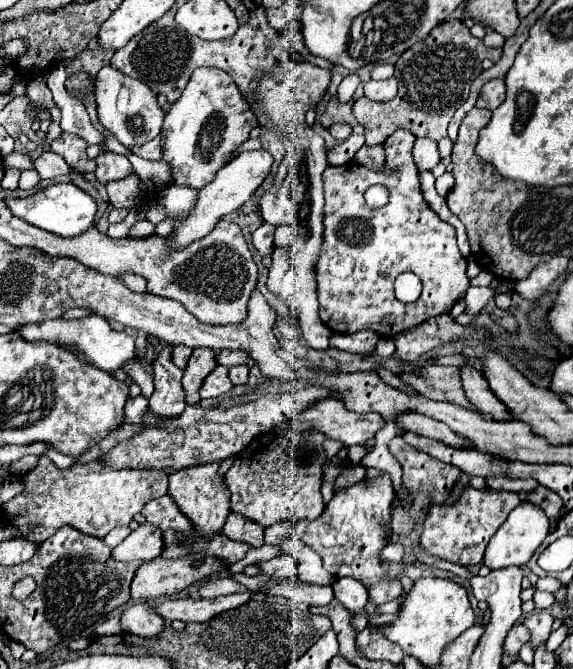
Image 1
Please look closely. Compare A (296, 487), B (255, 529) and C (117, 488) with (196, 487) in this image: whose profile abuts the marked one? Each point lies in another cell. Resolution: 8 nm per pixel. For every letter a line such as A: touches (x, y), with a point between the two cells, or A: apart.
A: touches (227, 491)
B: touches (224, 521)
C: touches (168, 482)

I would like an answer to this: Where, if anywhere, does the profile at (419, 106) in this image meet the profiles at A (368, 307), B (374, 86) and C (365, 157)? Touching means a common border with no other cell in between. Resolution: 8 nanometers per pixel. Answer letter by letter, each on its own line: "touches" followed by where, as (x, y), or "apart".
A: touches (399, 128)
B: touches (385, 100)
C: touches (373, 144)

